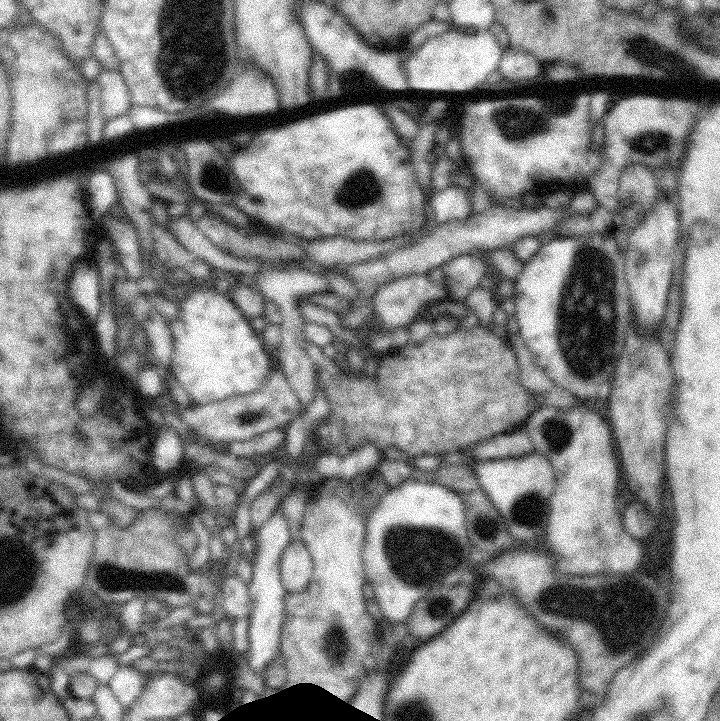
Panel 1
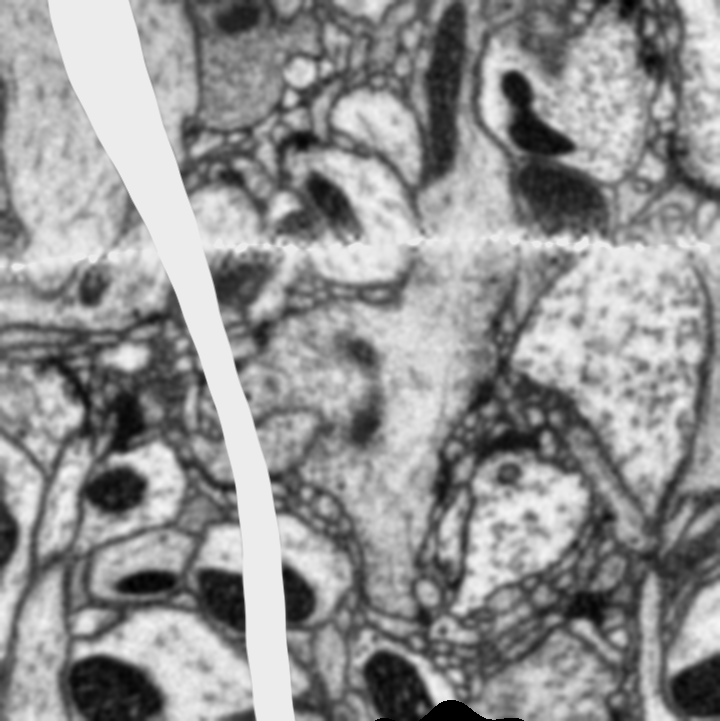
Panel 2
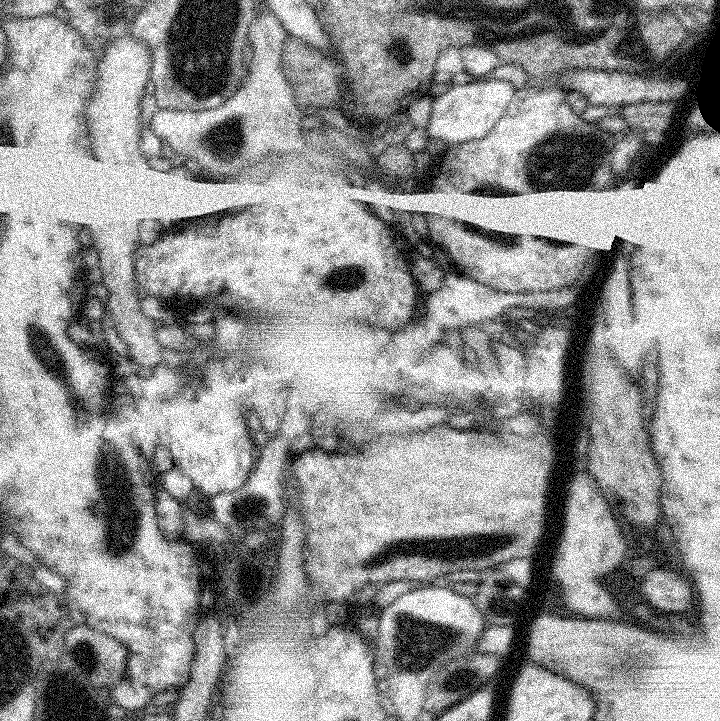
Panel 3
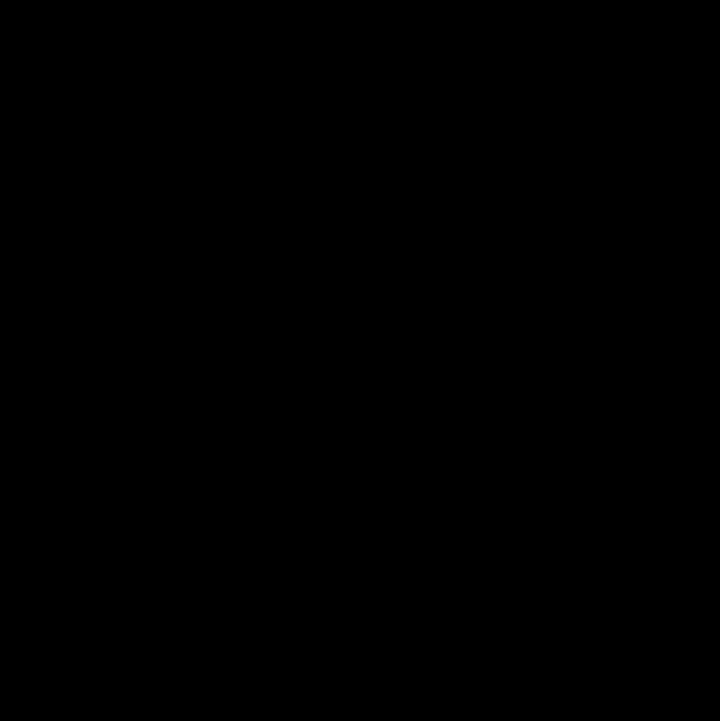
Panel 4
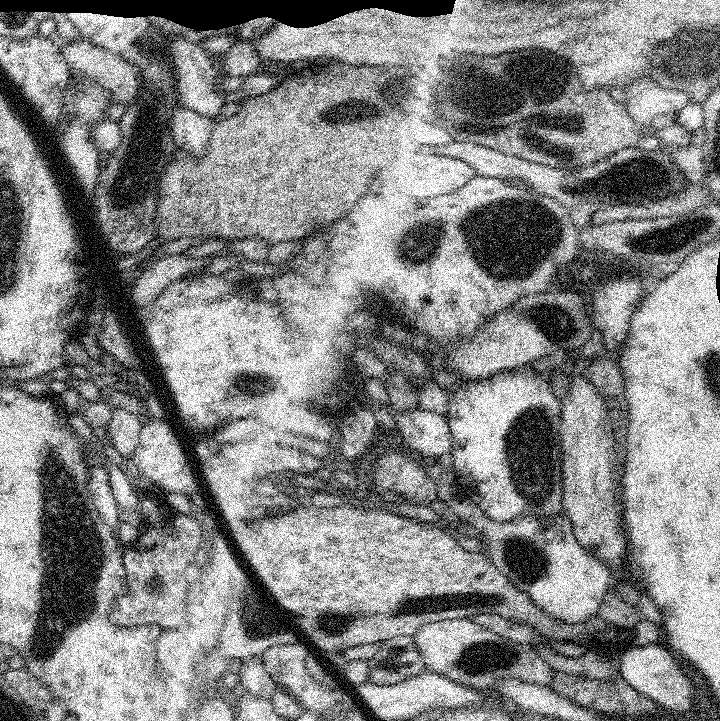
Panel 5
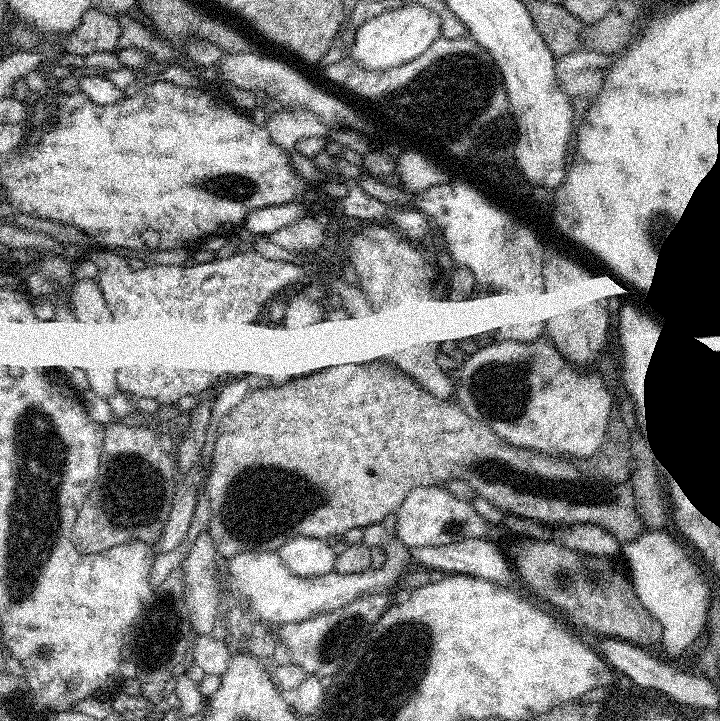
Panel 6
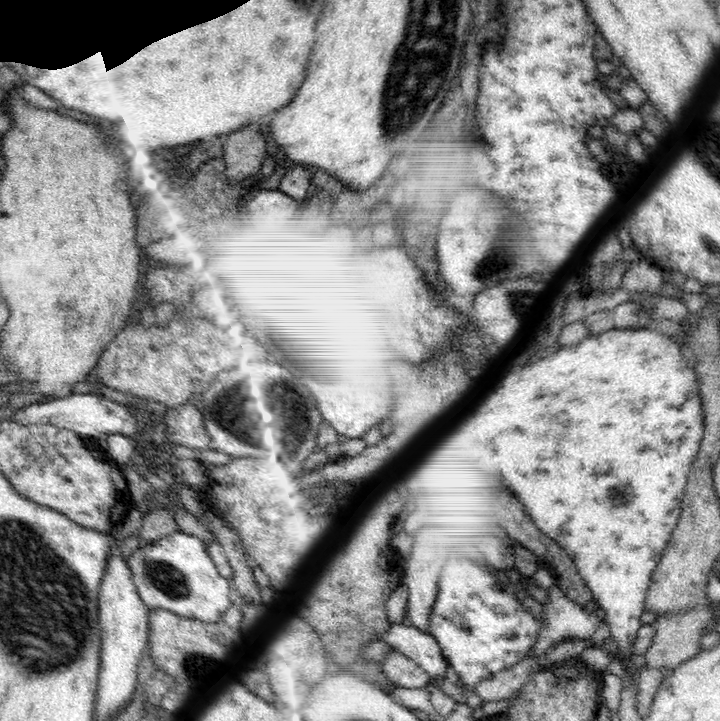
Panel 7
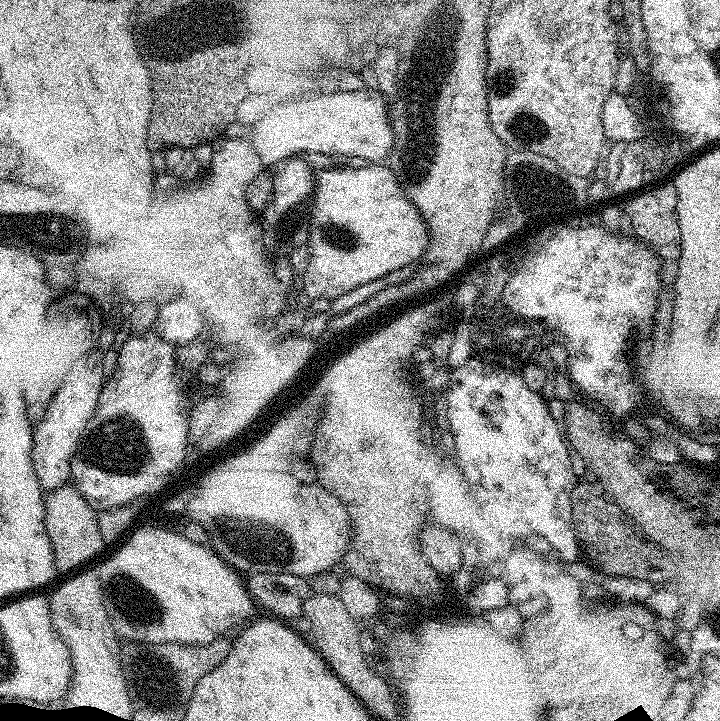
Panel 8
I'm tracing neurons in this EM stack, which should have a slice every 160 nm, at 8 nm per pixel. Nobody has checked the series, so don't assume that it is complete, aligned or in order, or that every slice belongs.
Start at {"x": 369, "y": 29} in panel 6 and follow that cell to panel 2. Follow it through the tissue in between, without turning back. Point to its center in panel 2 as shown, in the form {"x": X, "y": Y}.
{"x": 383, "y": 124}

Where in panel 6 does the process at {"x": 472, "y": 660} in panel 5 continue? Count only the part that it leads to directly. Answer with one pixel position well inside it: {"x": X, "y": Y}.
{"x": 430, "y": 516}

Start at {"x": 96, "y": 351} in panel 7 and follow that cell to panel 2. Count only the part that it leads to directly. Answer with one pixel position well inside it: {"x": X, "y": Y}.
{"x": 73, "y": 106}

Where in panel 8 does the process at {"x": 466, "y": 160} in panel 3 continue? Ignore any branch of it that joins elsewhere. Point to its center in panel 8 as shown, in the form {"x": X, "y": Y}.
{"x": 208, "y": 249}

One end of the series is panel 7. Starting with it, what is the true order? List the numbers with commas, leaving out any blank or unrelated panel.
7, 2, 8, 1, 3, 5, 6

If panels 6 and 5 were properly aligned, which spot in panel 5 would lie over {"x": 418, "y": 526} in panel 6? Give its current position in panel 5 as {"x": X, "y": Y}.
{"x": 427, "y": 647}

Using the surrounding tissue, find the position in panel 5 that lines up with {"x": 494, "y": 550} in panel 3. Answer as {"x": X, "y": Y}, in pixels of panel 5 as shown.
{"x": 403, "y": 618}

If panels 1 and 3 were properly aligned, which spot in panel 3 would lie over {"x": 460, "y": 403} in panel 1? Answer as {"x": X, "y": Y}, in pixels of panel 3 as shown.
{"x": 489, "y": 514}

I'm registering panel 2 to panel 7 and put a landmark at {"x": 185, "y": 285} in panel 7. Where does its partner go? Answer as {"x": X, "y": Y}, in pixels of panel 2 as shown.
{"x": 216, "y": 181}

